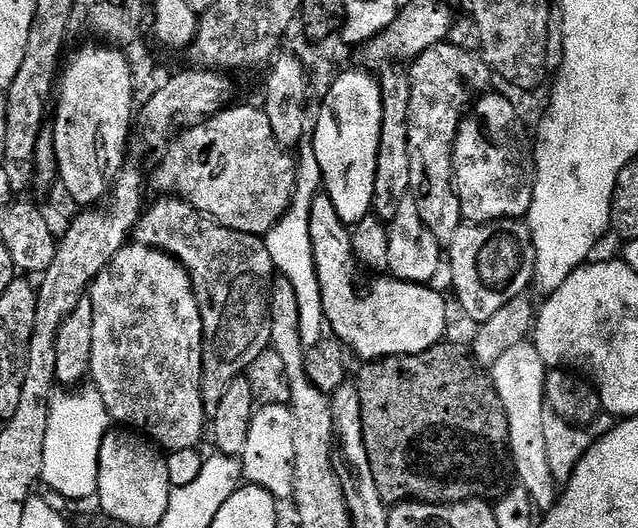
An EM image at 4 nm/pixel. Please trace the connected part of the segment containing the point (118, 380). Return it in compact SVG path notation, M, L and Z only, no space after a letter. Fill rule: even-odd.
M126 243L93 280L87 300L93 304L89 371L110 418L152 439L162 450L197 449L201 436L207 433L205 397L201 394L201 377L205 373L205 332L201 305L193 292L189 272L170 253L149 245Z

